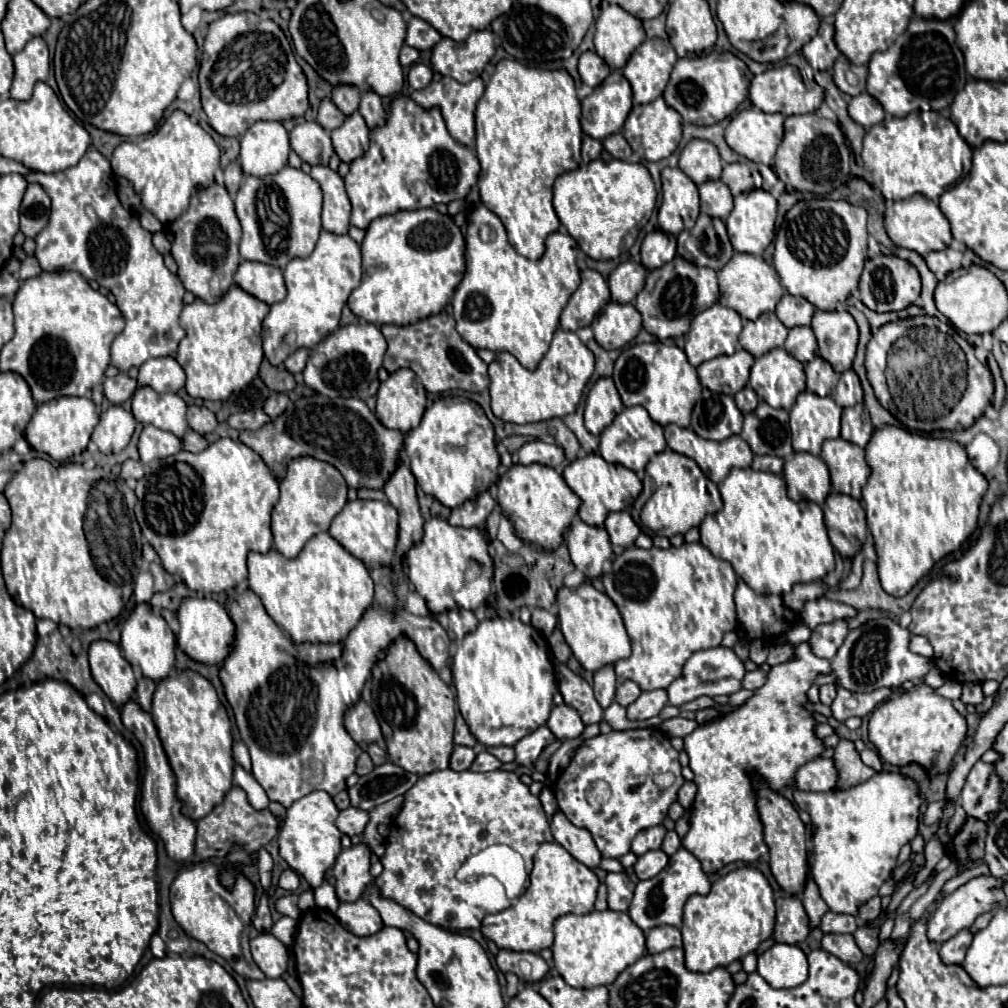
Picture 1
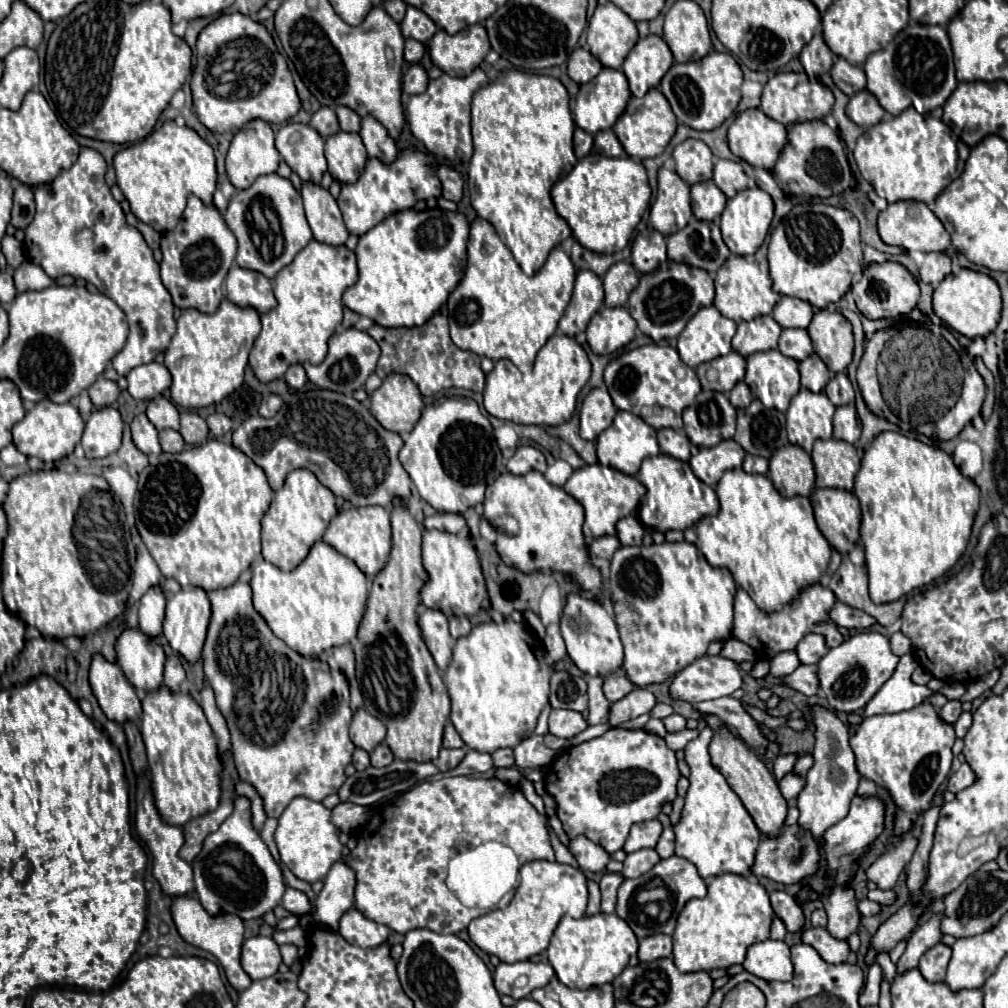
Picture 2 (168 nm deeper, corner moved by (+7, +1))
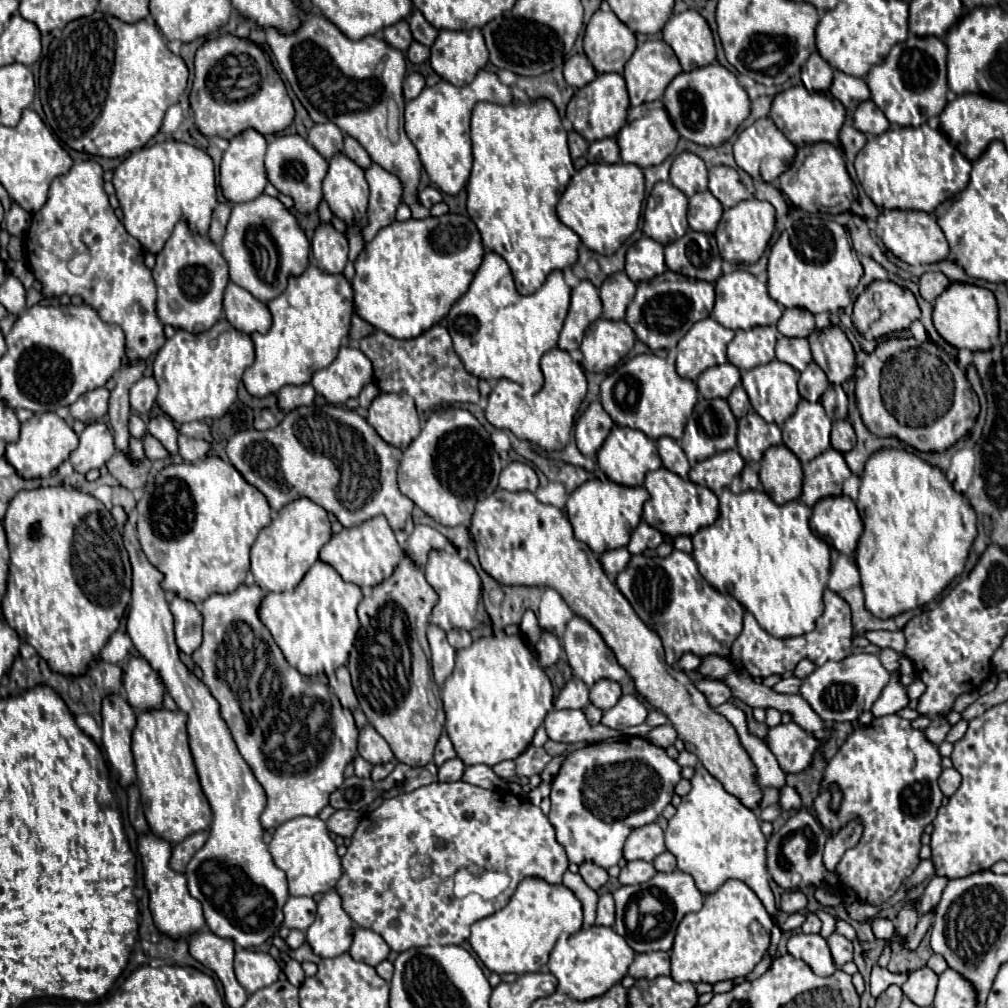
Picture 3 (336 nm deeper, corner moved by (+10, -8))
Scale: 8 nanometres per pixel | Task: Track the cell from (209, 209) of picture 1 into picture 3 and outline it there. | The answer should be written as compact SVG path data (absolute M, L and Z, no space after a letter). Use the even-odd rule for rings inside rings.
M179 221L175 227L173 235L165 243L163 251L157 253L157 263L151 269L155 285L157 285L157 317L163 325L171 325L175 329L185 329L189 333L203 333L211 329L223 315L223 291L229 283L229 273L227 273L227 261L221 257L219 249L211 243L209 237L203 235L193 235L187 227L185 221Z

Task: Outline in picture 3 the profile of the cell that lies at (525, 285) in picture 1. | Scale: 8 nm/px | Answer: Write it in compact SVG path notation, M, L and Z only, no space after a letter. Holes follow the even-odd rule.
M487 251L469 289L455 301L447 315L453 349L463 367L479 379L509 379L521 385L523 391L537 393L543 385L539 359L549 349L557 347L559 331L569 309L569 293L571 289L563 281L563 273L553 271L539 291L527 297L519 295L505 259Z

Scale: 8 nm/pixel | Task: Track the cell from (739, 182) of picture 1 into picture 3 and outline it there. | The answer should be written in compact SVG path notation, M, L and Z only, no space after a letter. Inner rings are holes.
M717 165L709 169L709 191L719 199L725 209L751 197L747 187L739 179L739 173L727 165Z

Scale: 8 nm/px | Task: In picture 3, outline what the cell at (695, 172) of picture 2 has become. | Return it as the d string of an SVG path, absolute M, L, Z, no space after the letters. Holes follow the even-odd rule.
M681 153L671 165L669 179L679 191L691 197L697 191L707 189L707 167L697 155Z

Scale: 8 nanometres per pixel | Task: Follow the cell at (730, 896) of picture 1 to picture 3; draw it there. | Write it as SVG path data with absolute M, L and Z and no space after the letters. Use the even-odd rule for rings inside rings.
M737 879L723 883L713 895L705 897L703 909L689 913L677 927L671 949L671 977L677 983L719 983L745 977L763 959L771 941L771 915L759 897Z

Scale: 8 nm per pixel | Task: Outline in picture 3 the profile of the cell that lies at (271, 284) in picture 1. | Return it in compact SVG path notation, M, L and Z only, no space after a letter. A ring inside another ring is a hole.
M229 283L223 297L225 319L241 333L267 333L271 325L271 313L265 303L255 299L243 287Z

